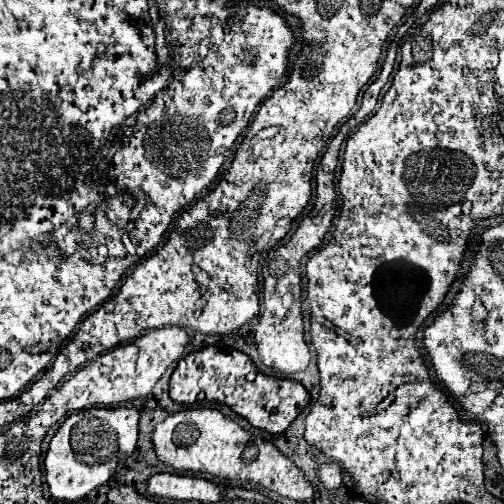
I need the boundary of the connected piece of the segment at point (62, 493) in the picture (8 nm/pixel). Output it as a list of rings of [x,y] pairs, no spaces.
[[[132,404],[116,408],[88,408],[68,416],[54,434],[44,458],[50,494],[62,502],[78,502],[94,488],[106,484],[118,466],[136,450],[140,412]]]

